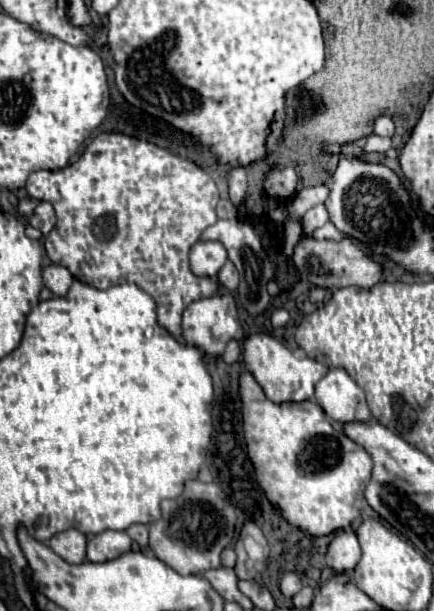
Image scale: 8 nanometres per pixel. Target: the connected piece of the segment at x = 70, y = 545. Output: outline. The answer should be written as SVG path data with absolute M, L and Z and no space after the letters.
M67 529L51 537L49 547L63 557L67 563L83 563L85 561L85 535L77 529Z

